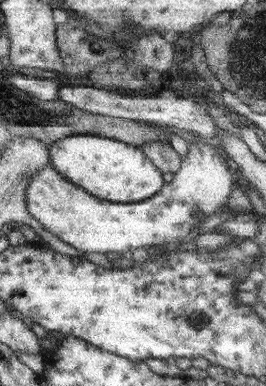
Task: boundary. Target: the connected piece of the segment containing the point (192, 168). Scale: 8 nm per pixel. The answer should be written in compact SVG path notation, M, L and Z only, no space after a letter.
M188 142L188 154L184 157L180 170L174 175L170 183L167 183L154 198L144 202L134 203L112 203L102 201L86 192L82 187L70 183L68 179L56 171L53 164L38 171L38 175L32 177L28 191L26 191L26 202L32 216L39 220L45 230L52 233L82 252L88 254L108 254L108 252L118 252L121 255L128 254L130 250L136 248L146 248L146 246L159 246L164 249L176 249L182 243L188 243L196 239L200 232L198 227L208 216L217 214L220 210L227 208L230 194L236 184L236 177L233 171L234 165L221 150L221 147L207 144L206 142Z

